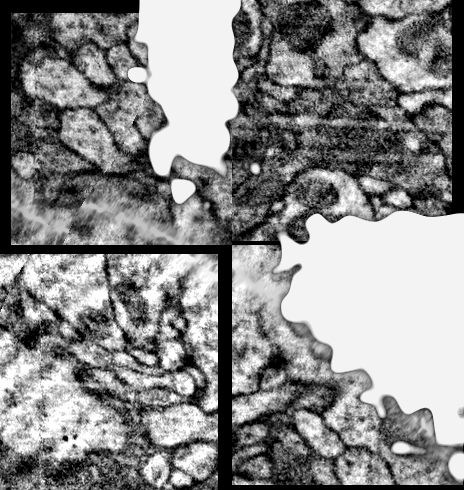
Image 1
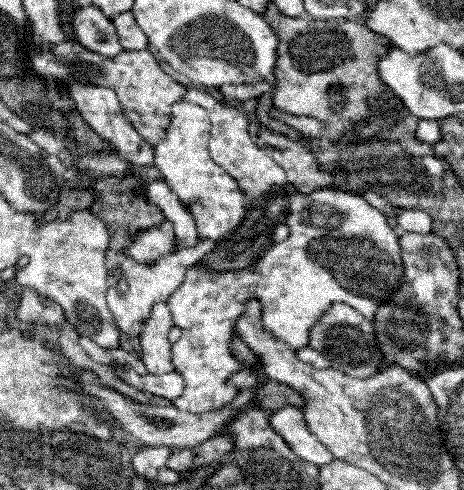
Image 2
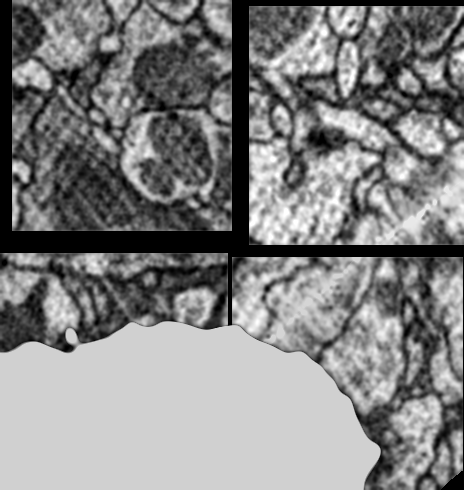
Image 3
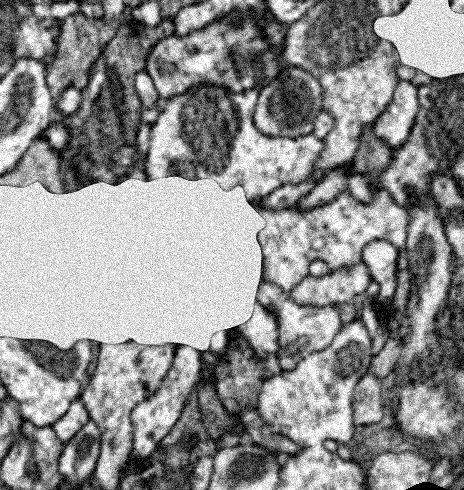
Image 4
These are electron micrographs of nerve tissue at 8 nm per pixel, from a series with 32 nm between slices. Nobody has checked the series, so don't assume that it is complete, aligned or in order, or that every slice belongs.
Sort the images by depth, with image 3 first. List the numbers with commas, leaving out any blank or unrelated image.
3, 1, 2, 4

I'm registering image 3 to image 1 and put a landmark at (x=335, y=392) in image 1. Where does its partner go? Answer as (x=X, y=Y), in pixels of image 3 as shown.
(x=308, y=86)

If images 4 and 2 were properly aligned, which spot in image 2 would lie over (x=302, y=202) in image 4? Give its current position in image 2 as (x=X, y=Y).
(x=236, y=329)

